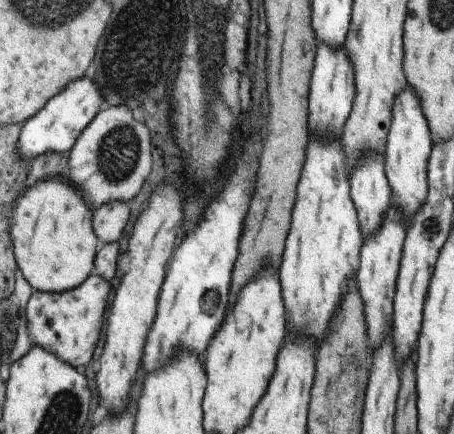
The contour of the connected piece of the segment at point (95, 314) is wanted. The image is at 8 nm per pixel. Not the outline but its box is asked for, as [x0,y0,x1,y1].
[24,272,109,369]

